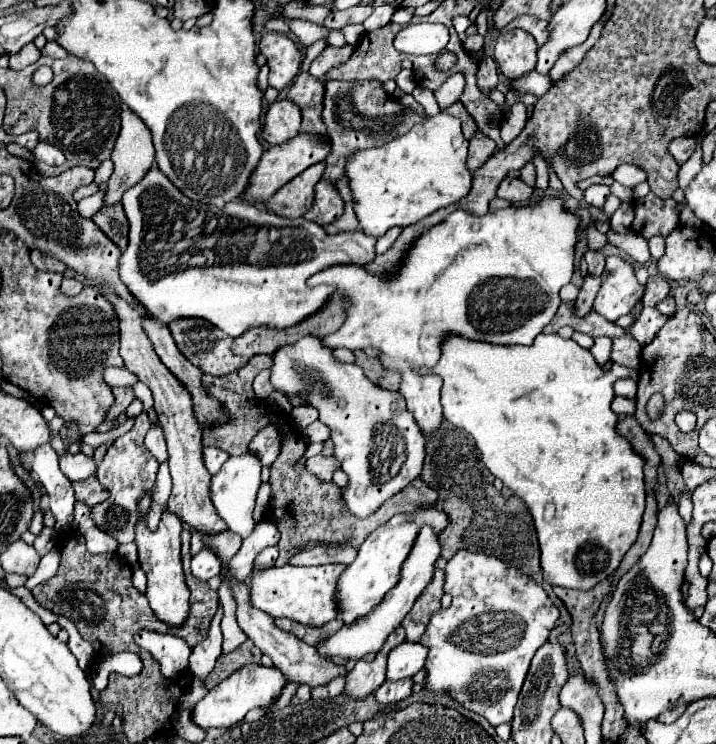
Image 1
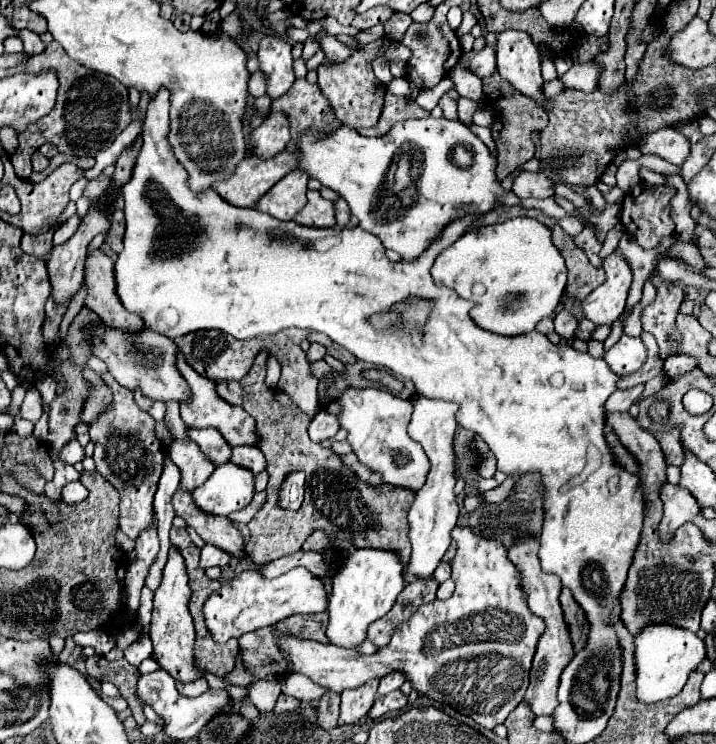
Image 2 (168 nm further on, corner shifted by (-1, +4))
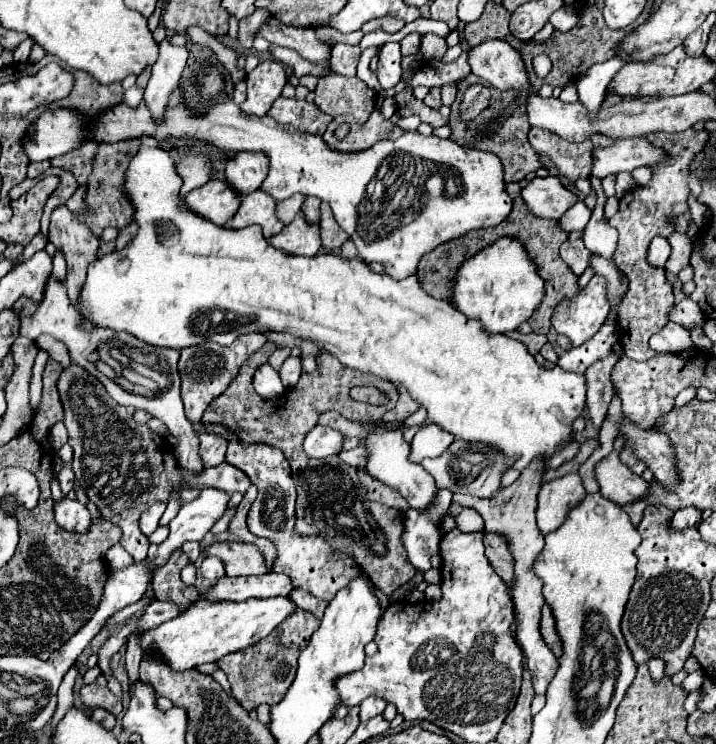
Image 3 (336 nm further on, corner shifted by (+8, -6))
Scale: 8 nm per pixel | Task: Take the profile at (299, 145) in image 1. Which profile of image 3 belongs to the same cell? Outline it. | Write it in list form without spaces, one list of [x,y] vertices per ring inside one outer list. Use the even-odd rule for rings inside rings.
[[[212,179],[204,187],[190,191],[184,197],[184,205],[192,207],[192,211],[198,211],[206,219],[212,219],[212,223],[224,225],[236,215],[242,197],[244,195],[236,193],[236,189],[228,185],[228,181]]]

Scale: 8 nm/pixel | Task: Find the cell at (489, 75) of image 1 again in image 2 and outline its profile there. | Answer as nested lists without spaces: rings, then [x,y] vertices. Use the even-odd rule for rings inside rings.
[[[483,47],[477,53],[467,53],[465,55],[465,67],[481,79],[493,75],[495,73],[495,51],[493,51],[493,47]]]

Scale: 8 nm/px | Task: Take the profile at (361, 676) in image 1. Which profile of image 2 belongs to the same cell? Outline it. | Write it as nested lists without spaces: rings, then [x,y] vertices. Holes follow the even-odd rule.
[[[373,679],[361,685],[359,689],[347,689],[341,693],[341,725],[353,725],[369,713],[377,697],[377,685],[379,679]]]

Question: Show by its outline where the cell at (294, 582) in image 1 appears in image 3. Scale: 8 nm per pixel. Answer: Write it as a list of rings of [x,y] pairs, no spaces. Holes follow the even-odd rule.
[[[268,597],[268,599],[246,599],[246,601],[212,601],[198,599],[184,613],[168,623],[146,631],[142,637],[144,651],[158,651],[162,659],[172,669],[192,669],[202,663],[218,661],[228,653],[242,651],[248,645],[258,643],[270,631],[274,631],[284,619],[288,619],[296,611],[296,603],[290,597]]]

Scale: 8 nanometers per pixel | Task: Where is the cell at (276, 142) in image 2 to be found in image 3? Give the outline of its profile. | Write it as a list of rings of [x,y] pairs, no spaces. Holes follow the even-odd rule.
[[[240,151],[226,163],[226,181],[240,193],[256,191],[268,175],[268,157],[264,153]]]

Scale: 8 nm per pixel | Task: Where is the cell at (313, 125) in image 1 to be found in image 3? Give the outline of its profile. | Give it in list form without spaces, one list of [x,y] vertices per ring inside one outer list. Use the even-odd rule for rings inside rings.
[[[278,97],[268,115],[280,125],[292,125],[294,129],[308,131],[312,135],[322,135],[326,127],[332,123],[332,117],[320,111],[314,103],[294,97]]]

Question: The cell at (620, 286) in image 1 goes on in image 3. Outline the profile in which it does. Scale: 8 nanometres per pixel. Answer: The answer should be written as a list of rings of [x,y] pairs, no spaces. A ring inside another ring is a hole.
[[[594,275],[580,295],[560,303],[552,315],[552,327],[558,335],[566,335],[574,347],[592,339],[592,335],[606,321],[610,301],[606,291],[606,277]]]

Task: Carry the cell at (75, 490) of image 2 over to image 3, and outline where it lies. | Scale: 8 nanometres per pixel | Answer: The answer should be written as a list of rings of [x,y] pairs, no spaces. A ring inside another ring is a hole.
[[[68,463],[62,467],[58,479],[60,479],[60,489],[62,489],[62,493],[68,495],[68,493],[72,491],[72,487],[74,487],[74,471],[72,471],[72,467],[70,467]]]

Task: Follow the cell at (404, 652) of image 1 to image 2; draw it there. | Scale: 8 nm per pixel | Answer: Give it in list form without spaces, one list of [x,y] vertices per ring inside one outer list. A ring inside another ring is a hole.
[[[389,673],[387,677],[383,677],[381,679],[381,683],[379,683],[379,695],[387,695],[387,693],[391,693],[391,691],[397,691],[401,685],[405,683],[405,677],[403,677],[403,673]]]

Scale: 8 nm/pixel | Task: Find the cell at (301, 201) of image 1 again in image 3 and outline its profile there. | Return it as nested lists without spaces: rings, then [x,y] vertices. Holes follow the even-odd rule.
[[[256,189],[254,193],[250,193],[242,199],[238,213],[224,227],[242,229],[242,227],[258,223],[258,225],[262,225],[264,235],[270,239],[272,235],[280,233],[284,227],[284,223],[276,217],[276,205],[278,205],[278,201],[272,195],[268,195],[262,189]]]

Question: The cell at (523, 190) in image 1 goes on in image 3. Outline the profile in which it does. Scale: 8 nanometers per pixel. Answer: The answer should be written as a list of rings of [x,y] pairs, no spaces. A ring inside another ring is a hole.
[[[534,177],[532,181],[522,187],[520,197],[528,205],[528,209],[538,215],[538,217],[548,217],[548,219],[560,219],[566,209],[570,209],[578,197],[568,191],[558,177]]]

